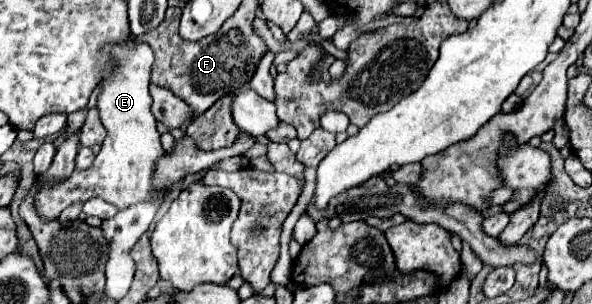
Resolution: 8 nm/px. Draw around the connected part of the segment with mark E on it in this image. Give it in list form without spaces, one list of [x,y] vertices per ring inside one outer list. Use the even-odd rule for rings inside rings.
[[[130,36],[126,42],[104,46],[102,52],[110,60],[108,68],[100,74],[100,94],[96,104],[100,120],[106,128],[102,150],[90,168],[76,170],[66,178],[44,182],[40,186],[34,196],[34,208],[42,220],[56,220],[64,208],[84,204],[90,198],[102,198],[118,210],[152,198],[150,180],[154,158],[158,160],[158,156],[164,156],[160,134],[156,130],[156,118],[150,110],[152,96],[148,92],[154,62],[152,48],[146,46],[146,42],[134,42],[134,36]]]

